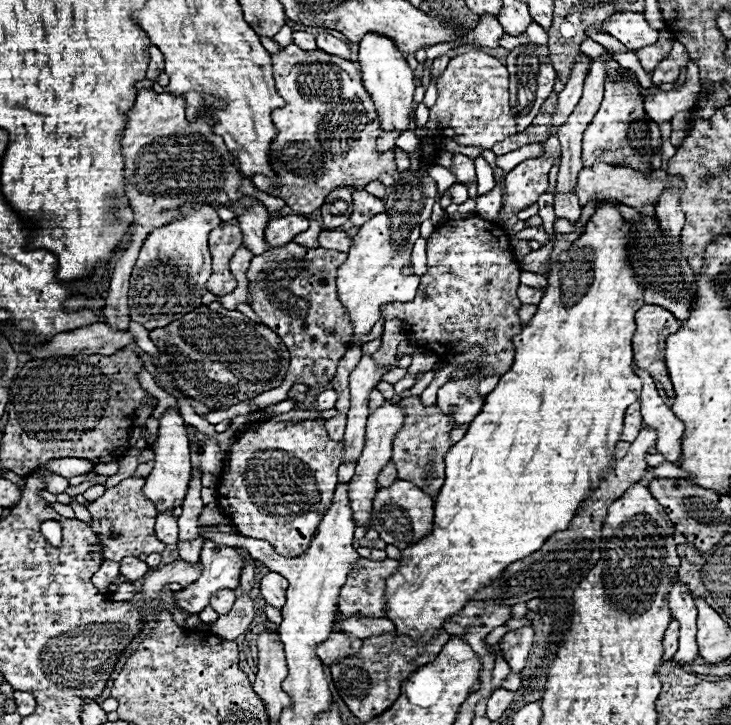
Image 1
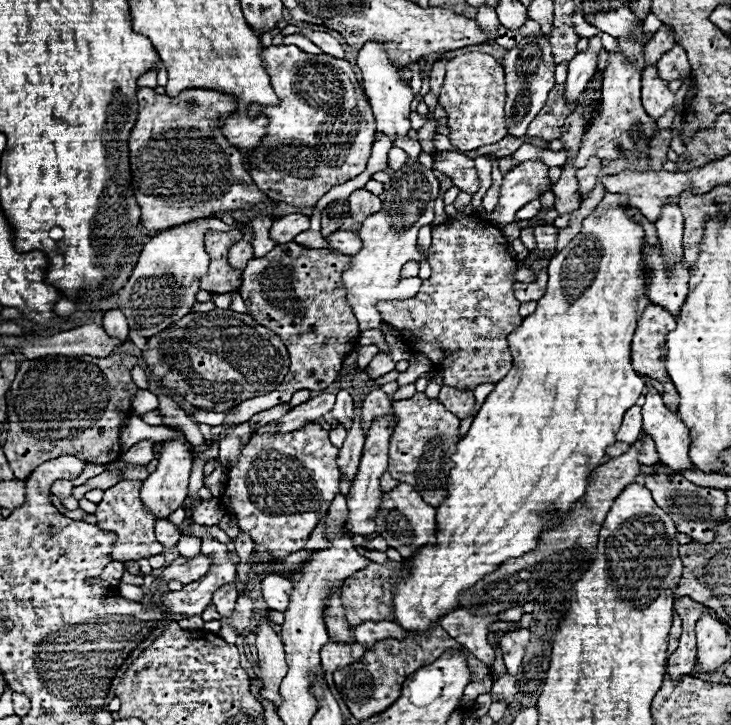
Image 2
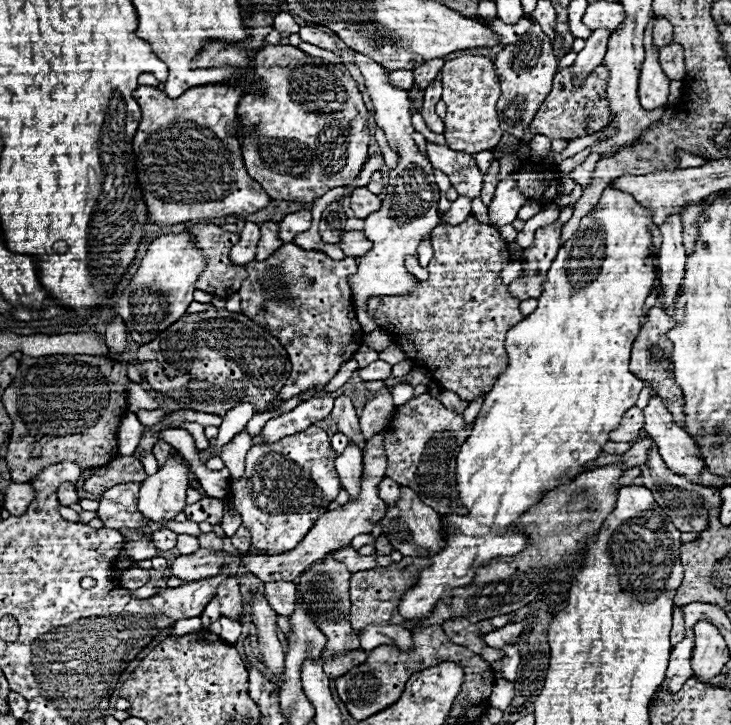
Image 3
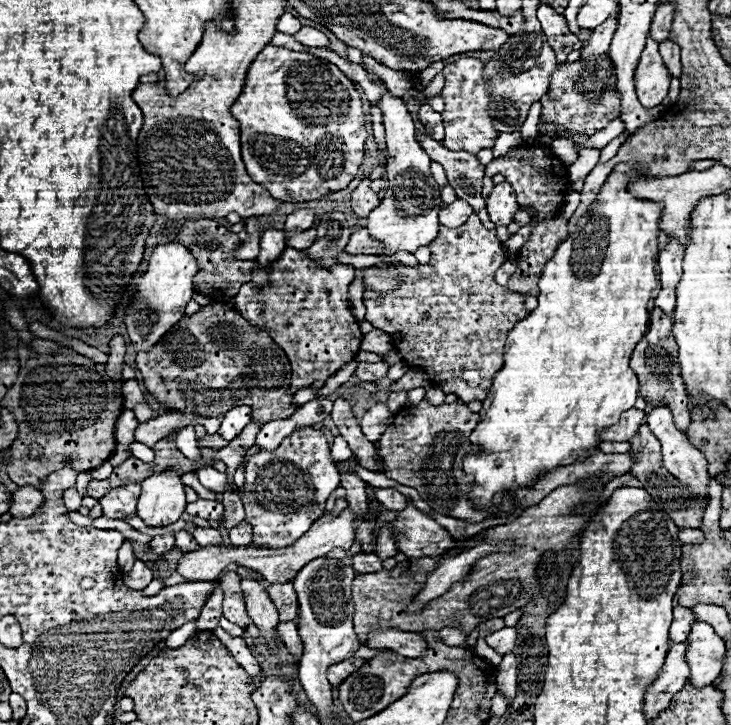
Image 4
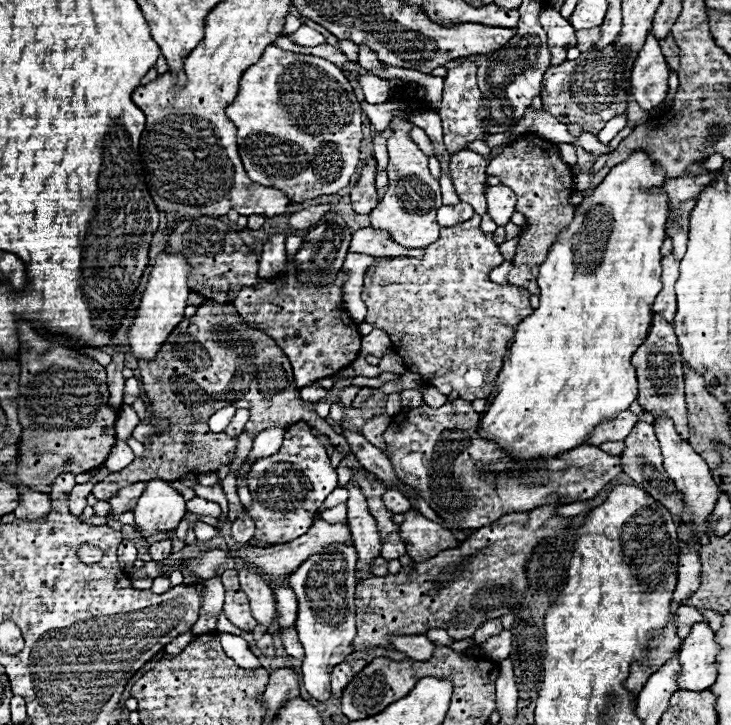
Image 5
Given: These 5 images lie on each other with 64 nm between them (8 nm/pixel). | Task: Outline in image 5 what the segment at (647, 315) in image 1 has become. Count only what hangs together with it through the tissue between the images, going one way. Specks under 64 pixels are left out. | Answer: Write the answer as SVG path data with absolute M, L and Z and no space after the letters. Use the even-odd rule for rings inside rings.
M662 316L652 318L650 332L644 340L644 344L634 352L632 364L636 366L638 372L638 384L640 384L640 394L638 394L638 404L642 406L644 412L650 416L668 416L676 432L688 440L688 422L686 422L686 402L684 402L684 372L682 372L682 360L680 360L680 348L678 340L674 334L672 324L666 324Z

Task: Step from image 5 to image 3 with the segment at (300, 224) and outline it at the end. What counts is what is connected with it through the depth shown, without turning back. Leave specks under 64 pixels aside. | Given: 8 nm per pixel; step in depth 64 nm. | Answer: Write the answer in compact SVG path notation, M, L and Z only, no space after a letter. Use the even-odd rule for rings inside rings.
M300 210L294 214L288 214L282 222L280 222L280 240L282 242L292 242L296 234L306 232L310 228L310 210Z

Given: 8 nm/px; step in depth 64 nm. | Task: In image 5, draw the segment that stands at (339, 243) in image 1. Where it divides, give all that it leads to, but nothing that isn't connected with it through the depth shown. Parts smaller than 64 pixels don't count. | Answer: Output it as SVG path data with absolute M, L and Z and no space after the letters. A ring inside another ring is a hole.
M360 228L352 234L350 252L368 254L368 256L408 256L408 258L422 258L422 248L402 248L398 246L386 230L374 230L374 228Z

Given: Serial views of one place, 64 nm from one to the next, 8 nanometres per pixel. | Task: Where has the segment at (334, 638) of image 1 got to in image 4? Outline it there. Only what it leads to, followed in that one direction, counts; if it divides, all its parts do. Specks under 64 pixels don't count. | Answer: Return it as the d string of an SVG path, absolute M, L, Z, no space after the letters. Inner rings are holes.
M348 658L348 660L344 660L344 662L338 662L338 664L330 666L330 668L328 668L328 680L330 680L330 684L332 684L334 688L338 688L352 672L356 672L358 668L362 668L364 662L366 662L366 660L362 660L362 658Z

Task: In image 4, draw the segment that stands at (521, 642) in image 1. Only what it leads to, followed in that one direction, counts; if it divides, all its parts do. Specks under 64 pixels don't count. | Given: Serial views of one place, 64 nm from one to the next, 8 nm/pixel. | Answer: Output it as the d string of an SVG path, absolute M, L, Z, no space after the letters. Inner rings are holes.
M512 652L506 654L498 666L496 688L508 700L508 704L512 704L512 700L516 696L516 658Z

